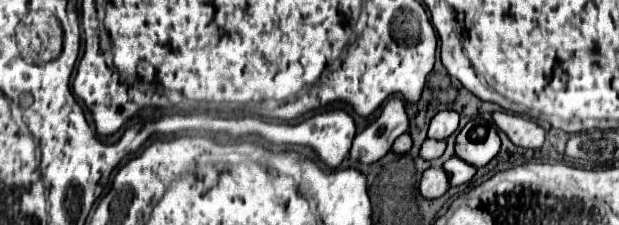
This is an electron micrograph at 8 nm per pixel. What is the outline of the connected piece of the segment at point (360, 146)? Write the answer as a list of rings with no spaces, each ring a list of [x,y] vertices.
[[[391,97],[381,115],[355,137],[351,147],[351,163],[375,163],[391,151],[393,141],[409,129],[409,115],[403,99]]]

